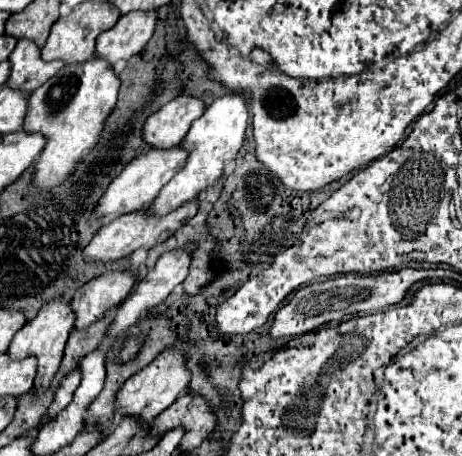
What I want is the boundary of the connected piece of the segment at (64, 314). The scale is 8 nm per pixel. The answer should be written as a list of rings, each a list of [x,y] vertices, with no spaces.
[[[57,296],[57,298],[51,298],[41,310],[39,314],[29,320],[15,336],[13,336],[13,342],[9,346],[9,354],[13,358],[27,358],[27,356],[35,356],[39,366],[37,366],[37,378],[35,378],[35,386],[33,390],[39,390],[45,392],[49,388],[49,382],[53,380],[57,368],[59,368],[59,362],[63,358],[63,348],[65,348],[65,342],[67,342],[67,336],[73,328],[73,322],[75,322],[75,312],[71,310],[71,304],[63,298],[63,296]]]

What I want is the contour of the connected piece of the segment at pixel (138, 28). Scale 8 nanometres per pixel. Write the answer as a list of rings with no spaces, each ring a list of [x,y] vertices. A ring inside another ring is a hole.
[[[133,10],[123,14],[119,22],[97,38],[97,56],[115,64],[117,60],[129,60],[141,52],[157,26],[157,10]]]

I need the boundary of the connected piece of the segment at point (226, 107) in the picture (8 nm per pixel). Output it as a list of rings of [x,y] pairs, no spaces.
[[[233,92],[233,94],[225,94],[225,96],[217,98],[205,110],[205,114],[193,122],[189,134],[181,142],[189,150],[189,158],[187,158],[185,168],[171,178],[171,182],[159,192],[155,202],[149,206],[149,210],[155,212],[157,216],[163,216],[163,214],[175,210],[177,206],[193,200],[209,186],[213,186],[221,178],[227,160],[233,160],[235,154],[239,152],[239,148],[243,144],[245,130],[247,130],[247,120],[249,120],[247,100],[243,98],[241,92]]]

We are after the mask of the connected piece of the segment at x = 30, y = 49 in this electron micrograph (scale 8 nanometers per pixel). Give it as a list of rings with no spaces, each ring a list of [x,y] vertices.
[[[19,40],[15,50],[9,56],[11,60],[11,76],[9,76],[9,86],[11,88],[21,88],[21,90],[37,90],[41,84],[45,84],[55,72],[63,68],[61,60],[51,60],[45,62],[41,58],[41,50],[35,42],[31,40]]]

